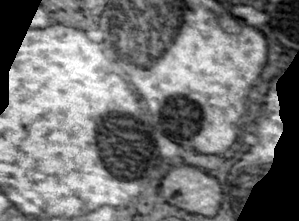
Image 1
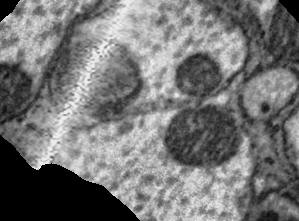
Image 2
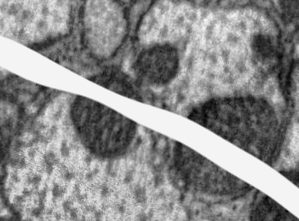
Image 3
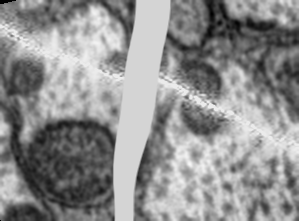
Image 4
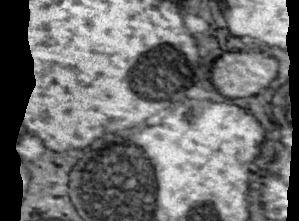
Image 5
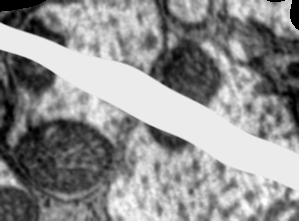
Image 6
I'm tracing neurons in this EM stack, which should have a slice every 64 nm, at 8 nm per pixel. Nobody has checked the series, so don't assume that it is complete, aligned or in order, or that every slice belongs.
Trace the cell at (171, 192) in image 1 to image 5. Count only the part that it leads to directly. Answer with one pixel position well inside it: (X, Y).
(242, 73)

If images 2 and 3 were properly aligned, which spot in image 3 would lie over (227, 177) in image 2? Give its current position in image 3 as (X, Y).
(55, 132)

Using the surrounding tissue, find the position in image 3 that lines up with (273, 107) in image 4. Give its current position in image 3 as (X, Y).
(24, 144)

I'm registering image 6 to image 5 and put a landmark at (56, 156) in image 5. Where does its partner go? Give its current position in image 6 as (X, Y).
(102, 215)

